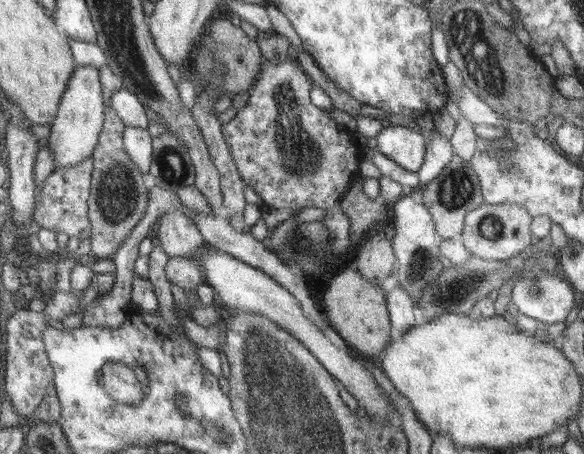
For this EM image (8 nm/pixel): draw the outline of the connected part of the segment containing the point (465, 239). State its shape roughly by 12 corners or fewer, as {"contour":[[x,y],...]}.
{"contour":[[484,203],[460,240],[506,261],[531,245],[533,217],[517,203]]}

